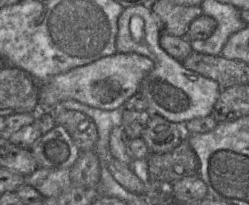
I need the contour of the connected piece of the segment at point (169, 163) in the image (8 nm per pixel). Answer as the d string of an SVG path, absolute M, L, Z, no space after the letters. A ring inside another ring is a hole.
M187 140L166 153L150 153L142 167L152 181L171 185L185 177L199 176L199 159Z

